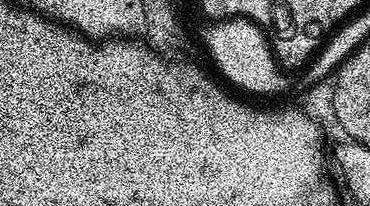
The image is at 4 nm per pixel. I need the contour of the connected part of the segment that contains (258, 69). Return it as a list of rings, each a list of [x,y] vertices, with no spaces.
[[[230,17],[218,20],[211,26],[213,27],[209,28],[205,33],[205,45],[218,69],[227,80],[239,88],[257,95],[275,95],[288,89],[289,83],[283,75],[285,73],[277,62],[276,55],[273,54],[270,40],[266,32],[257,23],[253,23],[249,19]]]

